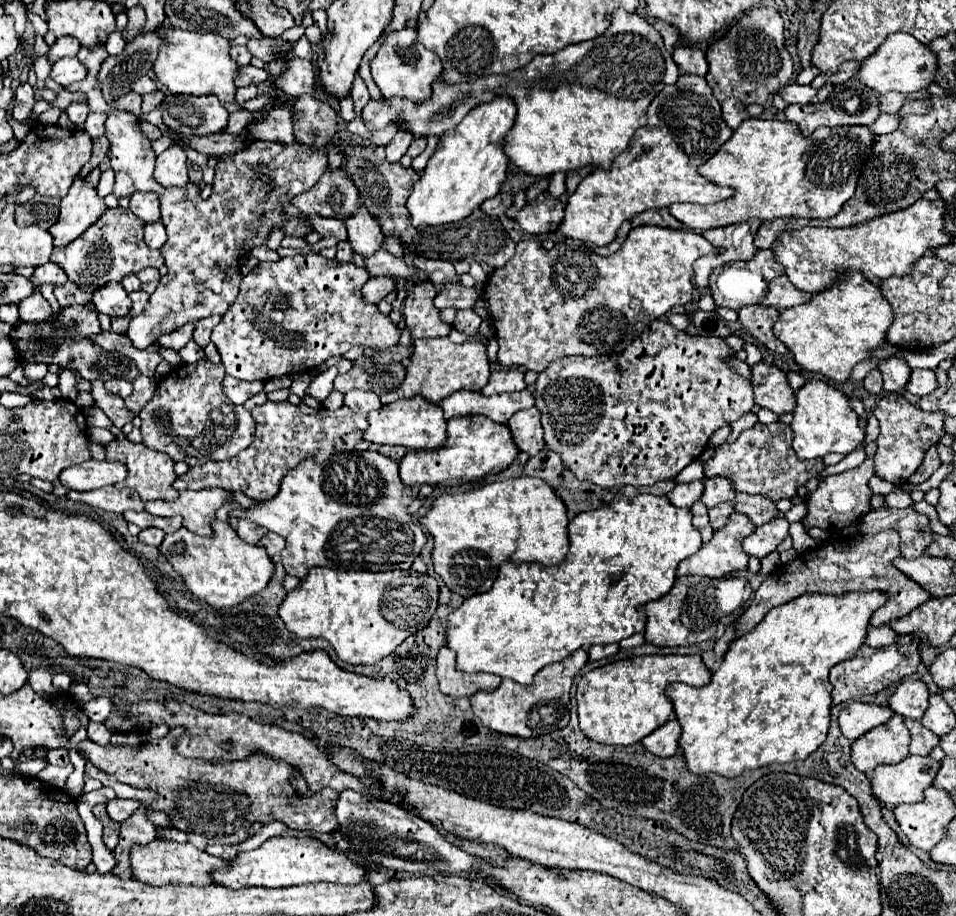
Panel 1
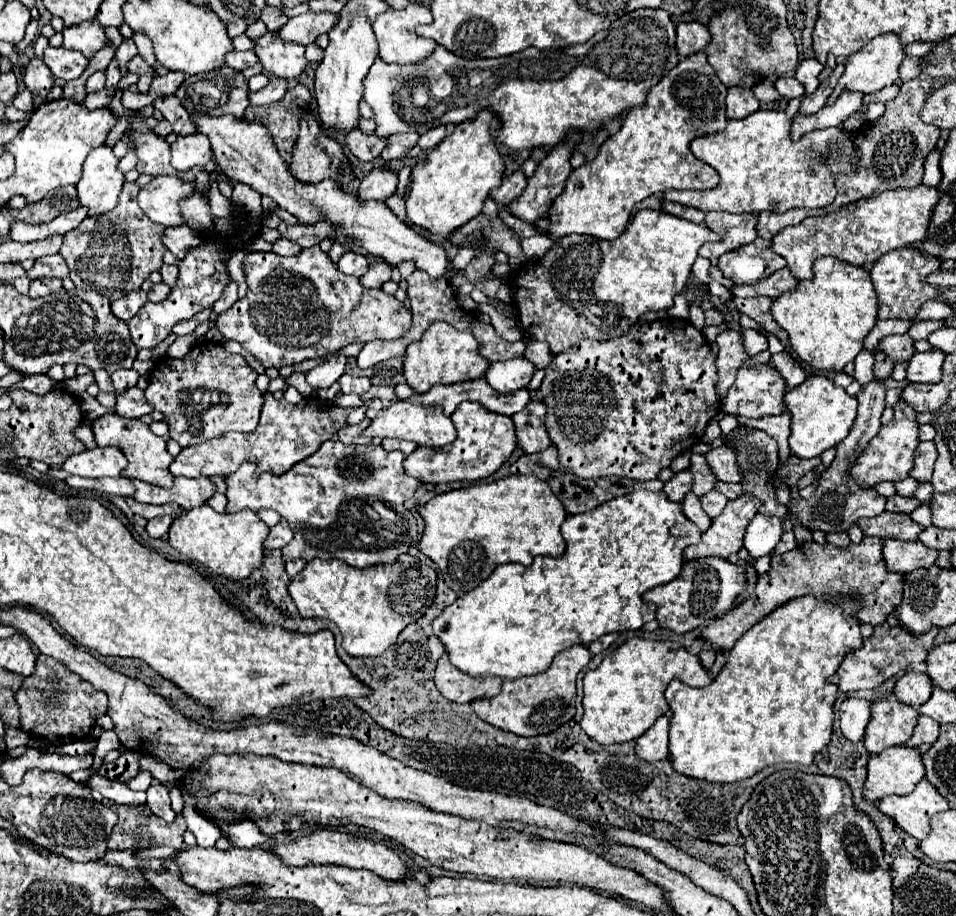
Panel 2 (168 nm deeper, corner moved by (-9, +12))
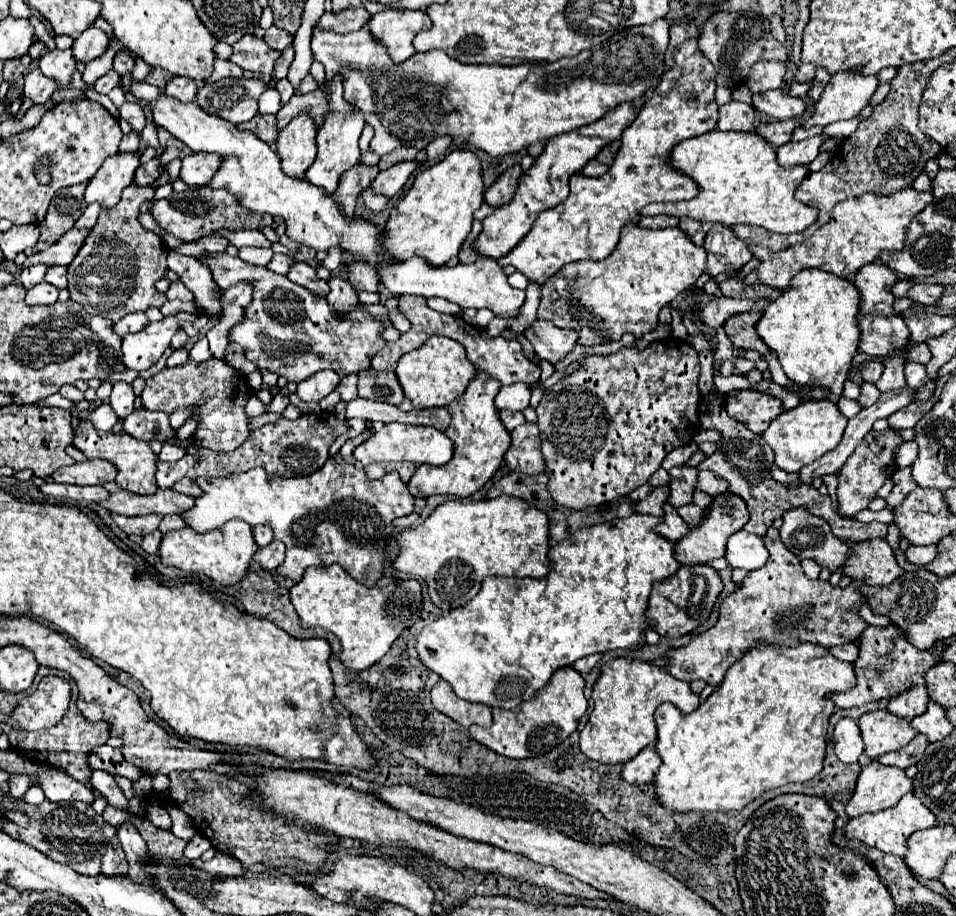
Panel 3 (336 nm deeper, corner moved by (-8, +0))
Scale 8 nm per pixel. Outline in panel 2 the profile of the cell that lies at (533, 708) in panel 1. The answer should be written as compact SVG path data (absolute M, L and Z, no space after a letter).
M571 646L559 652L543 674L503 680L503 688L497 696L473 700L471 706L481 720L517 736L539 736L553 732L575 716L575 680L577 674L589 664L589 660L591 652L587 650L587 646Z

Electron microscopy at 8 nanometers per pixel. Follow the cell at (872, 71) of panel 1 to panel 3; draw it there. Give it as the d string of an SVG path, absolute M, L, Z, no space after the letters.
M858 72L834 74L820 100L814 104L812 116L802 124L802 128L826 126L830 122L856 118L860 110L868 106L868 100L876 88L876 76L862 76Z

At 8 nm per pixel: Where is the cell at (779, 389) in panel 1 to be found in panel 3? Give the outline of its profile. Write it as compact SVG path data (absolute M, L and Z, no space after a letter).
M732 390L726 394L726 410L728 414L746 424L756 434L762 434L768 424L784 412L784 406L778 398L752 390Z

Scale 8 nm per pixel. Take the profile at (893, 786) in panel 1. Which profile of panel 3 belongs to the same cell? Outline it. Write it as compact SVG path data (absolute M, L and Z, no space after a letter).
M872 760L858 774L854 794L846 804L846 814L848 818L856 818L866 812L880 812L894 806L908 792L912 792L912 780L904 770Z

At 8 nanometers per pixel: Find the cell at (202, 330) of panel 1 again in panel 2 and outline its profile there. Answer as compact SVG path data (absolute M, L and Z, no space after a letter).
M231 282L231 284L227 286L227 292L223 292L223 296L213 304L211 310L213 310L213 314L221 314L221 312L229 310L235 302L237 302L237 284Z

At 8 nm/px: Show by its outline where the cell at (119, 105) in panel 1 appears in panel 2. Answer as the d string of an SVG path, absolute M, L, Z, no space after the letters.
M125 38L125 40L117 46L117 50L115 50L115 60L117 60L117 64L119 64L119 70L121 70L121 76L123 76L123 78L129 74L127 62L129 62L135 54L137 54L137 46L135 46L135 42L133 42L131 38Z

